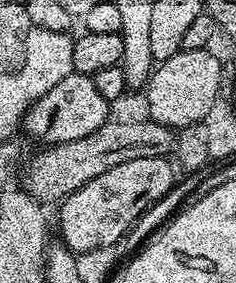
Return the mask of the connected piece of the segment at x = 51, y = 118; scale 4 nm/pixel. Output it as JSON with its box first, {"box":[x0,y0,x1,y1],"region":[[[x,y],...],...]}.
{"box":[21,71,112,145],"region":[[[72,71],[65,81],[53,85],[45,97],[41,97],[27,110],[27,115],[21,124],[22,130],[28,131],[35,139],[44,139],[47,145],[78,141],[81,137],[89,137],[96,129],[101,129],[112,118],[112,104],[97,91],[92,76]]]}

